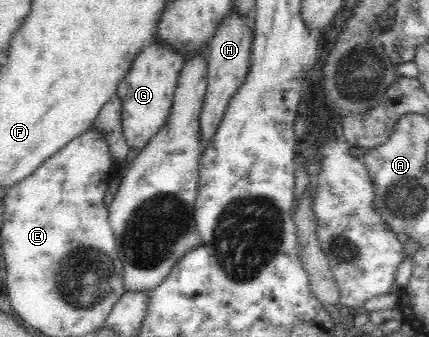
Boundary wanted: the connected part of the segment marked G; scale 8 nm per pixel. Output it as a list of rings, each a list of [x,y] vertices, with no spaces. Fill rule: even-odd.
[[[154,41],[154,44],[132,60],[130,70],[118,82],[116,93],[121,100],[122,134],[130,150],[142,151],[148,141],[167,123],[185,61],[176,49],[164,47]]]

